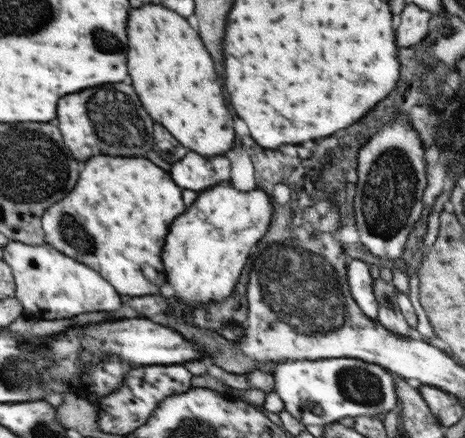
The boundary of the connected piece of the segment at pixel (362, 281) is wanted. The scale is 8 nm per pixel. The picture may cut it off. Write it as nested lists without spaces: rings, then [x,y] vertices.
[[[352,259],[346,269],[348,291],[352,294],[352,300],[356,301],[364,316],[375,321],[376,299],[375,295],[372,295],[372,277],[368,275],[368,265],[358,259]]]

